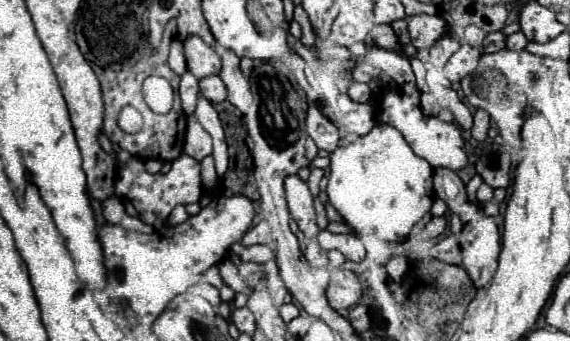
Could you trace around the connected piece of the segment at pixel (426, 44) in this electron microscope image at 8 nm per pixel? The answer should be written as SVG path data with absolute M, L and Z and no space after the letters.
M410 16L408 18L408 30L412 44L416 48L430 48L436 40L442 38L442 34L450 34L450 26L442 16Z

